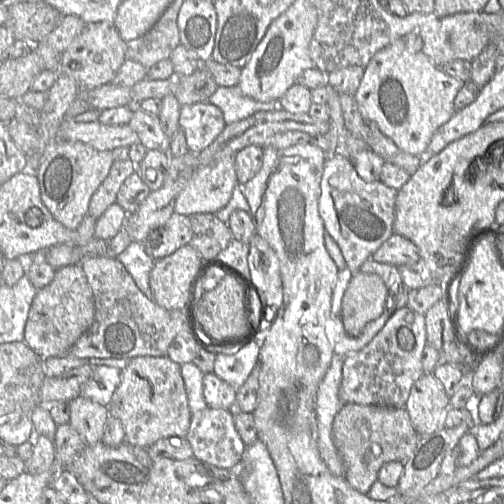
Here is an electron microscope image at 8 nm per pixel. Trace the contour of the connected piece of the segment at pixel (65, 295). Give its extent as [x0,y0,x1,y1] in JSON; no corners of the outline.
[24,265,94,360]

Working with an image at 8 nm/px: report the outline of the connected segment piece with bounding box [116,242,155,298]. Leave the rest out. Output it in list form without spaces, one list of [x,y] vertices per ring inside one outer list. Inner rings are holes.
[[[131,242],[116,259],[122,263],[141,292],[152,298],[149,276],[155,260],[147,253],[146,242]]]

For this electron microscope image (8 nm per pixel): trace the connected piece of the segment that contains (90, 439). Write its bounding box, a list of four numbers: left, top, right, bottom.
[69,395,108,446]

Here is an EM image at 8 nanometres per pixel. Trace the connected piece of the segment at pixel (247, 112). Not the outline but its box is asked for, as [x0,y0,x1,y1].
[208,85,279,125]

